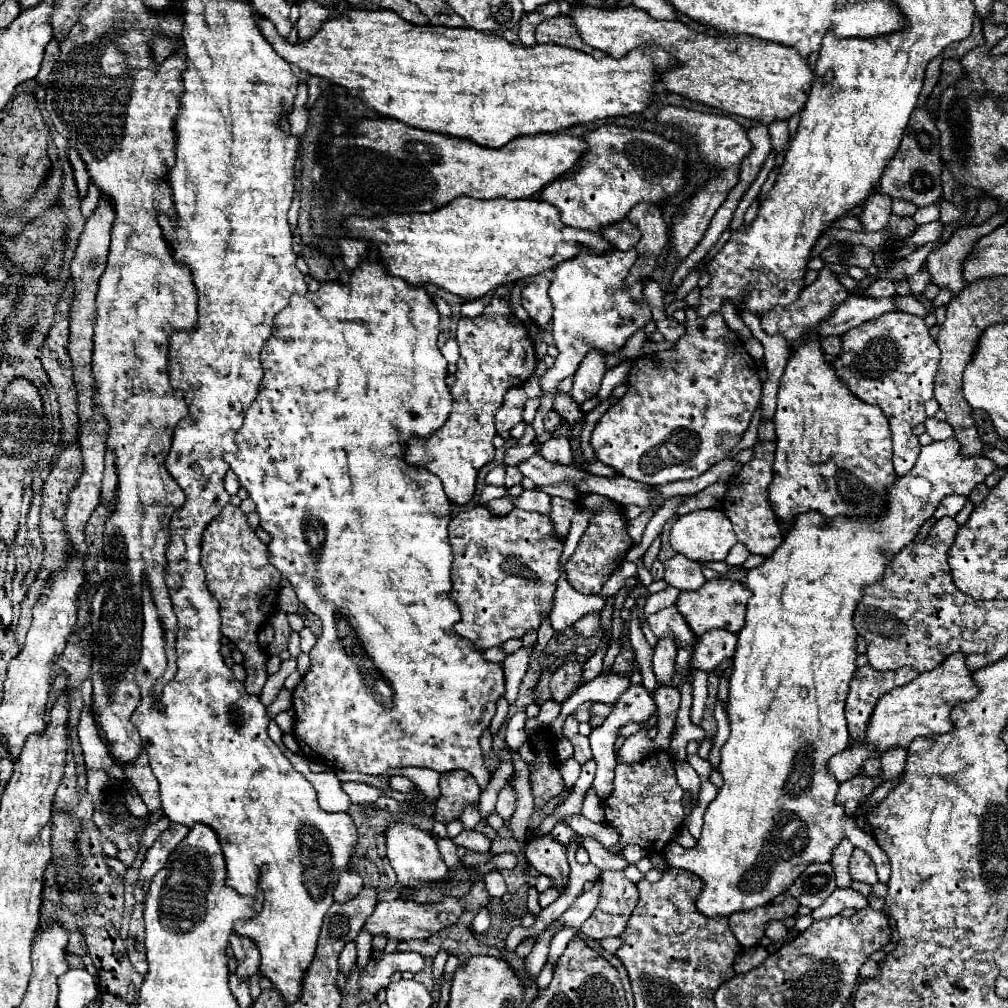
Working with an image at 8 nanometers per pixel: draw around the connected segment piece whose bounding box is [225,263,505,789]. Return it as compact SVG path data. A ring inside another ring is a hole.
M363 263L361 267L357 267L347 285L323 283L317 293L305 293L289 299L287 307L277 313L277 327L273 337L269 339L269 347L265 347L265 351L261 353L265 377L255 401L245 413L243 427L235 435L237 451L227 453L225 461L239 477L241 487L245 487L249 497L255 501L259 527L271 535L271 543L267 545L269 561L285 579L289 579L299 601L323 621L323 633L309 653L311 669L293 691L293 707L297 717L293 733L295 737L299 737L297 741L305 757L331 769L371 775L385 775L391 769L403 767L427 767L439 773L459 767L467 769L477 779L479 787L485 789L489 785L491 773L483 765L479 737L495 715L497 699L505 693L503 671L499 663L485 661L481 651L473 647L469 639L459 637L453 631L453 625L459 621L459 609L449 599L449 571L453 563L453 551L447 541L447 527L451 521L451 501L445 495L443 483L441 479L437 479L437 475L433 475L425 467L409 465L403 459L405 445L413 433L427 437L429 433L437 431L451 413L451 395L445 385L447 361L437 347L437 337L439 313L425 287L413 287L397 277L387 275L379 263Z

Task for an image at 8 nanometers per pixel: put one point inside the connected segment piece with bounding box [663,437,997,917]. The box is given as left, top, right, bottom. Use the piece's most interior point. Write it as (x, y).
(776, 813)

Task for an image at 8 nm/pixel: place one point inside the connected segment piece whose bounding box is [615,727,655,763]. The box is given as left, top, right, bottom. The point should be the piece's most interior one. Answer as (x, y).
(637, 747)

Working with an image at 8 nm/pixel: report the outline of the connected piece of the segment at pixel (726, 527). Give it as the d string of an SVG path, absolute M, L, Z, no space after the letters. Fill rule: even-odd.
M697 509L677 517L669 535L671 547L693 561L725 561L729 549L737 543L733 525L721 509Z

